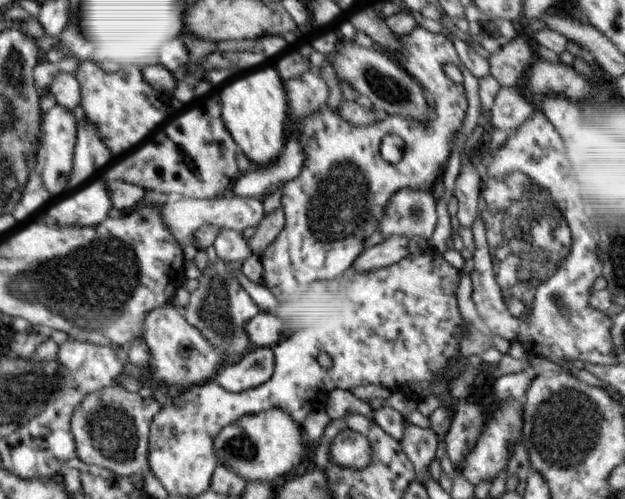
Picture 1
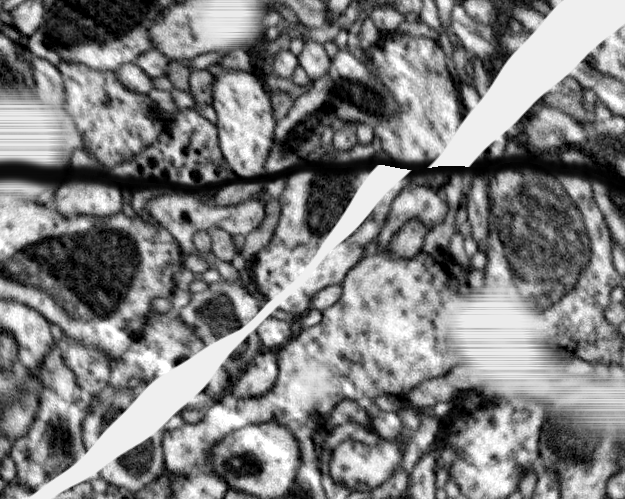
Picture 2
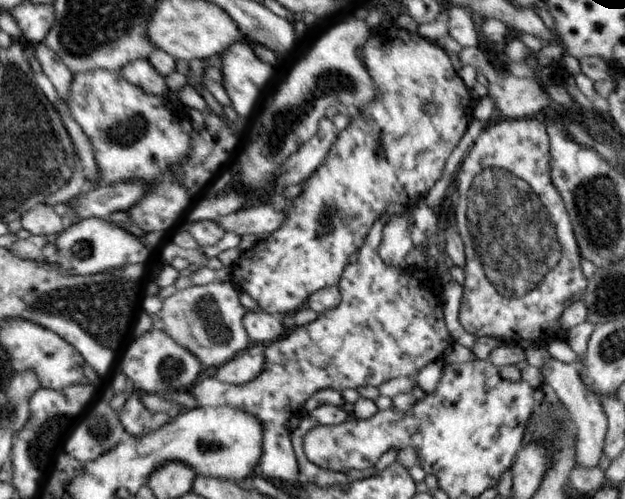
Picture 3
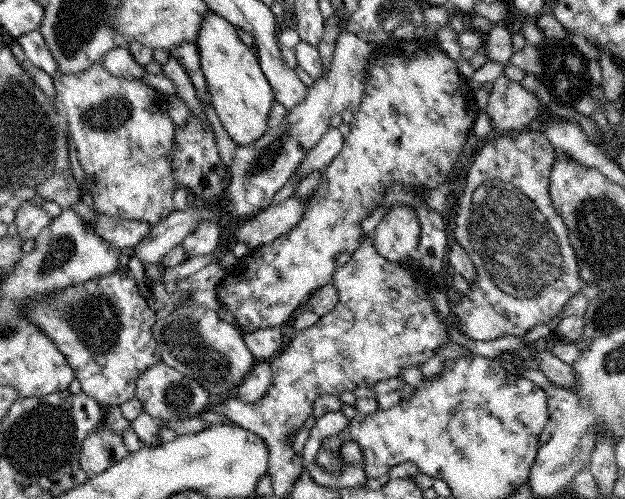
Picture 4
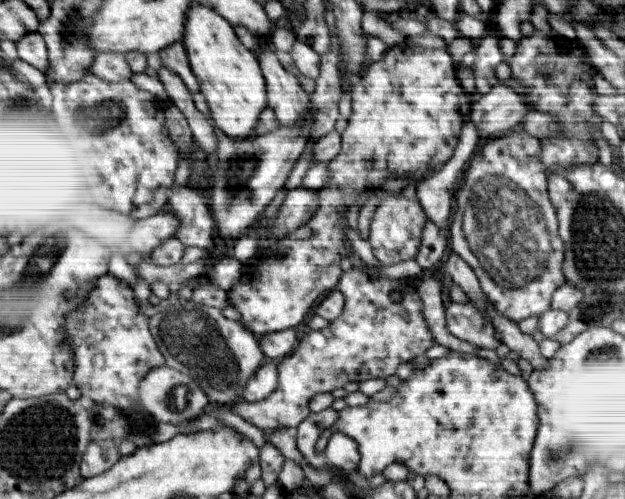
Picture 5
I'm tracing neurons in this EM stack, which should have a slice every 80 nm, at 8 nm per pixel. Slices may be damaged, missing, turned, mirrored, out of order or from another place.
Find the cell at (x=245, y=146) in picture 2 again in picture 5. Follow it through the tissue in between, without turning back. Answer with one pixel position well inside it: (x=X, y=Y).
(x=230, y=76)

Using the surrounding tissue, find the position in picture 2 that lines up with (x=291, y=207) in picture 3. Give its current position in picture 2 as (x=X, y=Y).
(x=283, y=197)

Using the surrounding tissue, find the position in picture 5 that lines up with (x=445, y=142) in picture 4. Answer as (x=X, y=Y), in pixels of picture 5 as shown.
(x=447, y=140)

